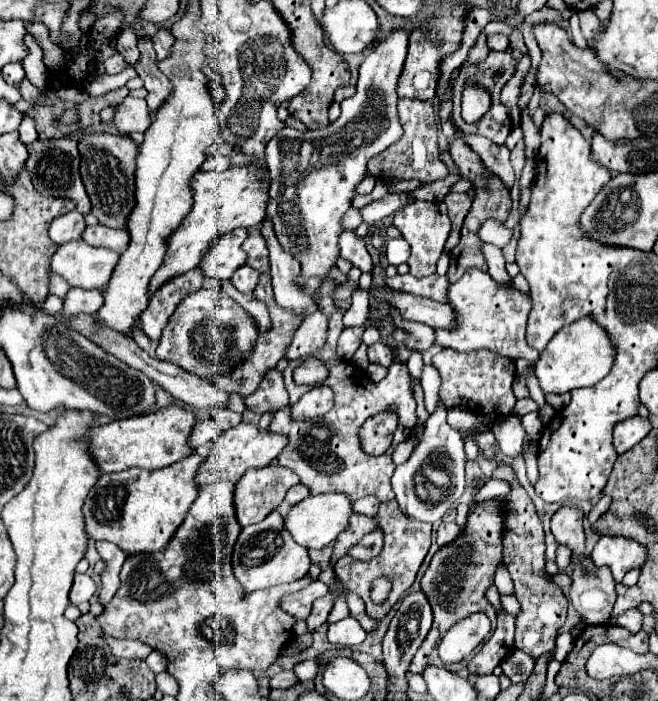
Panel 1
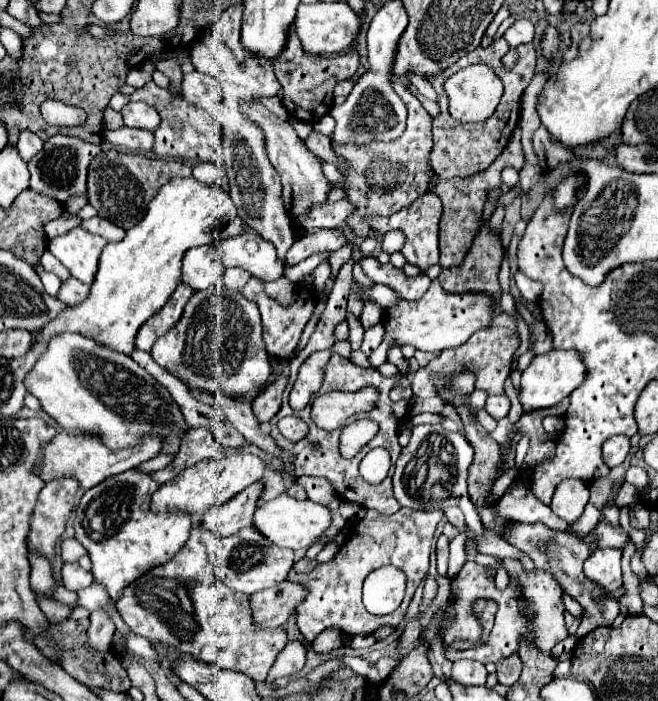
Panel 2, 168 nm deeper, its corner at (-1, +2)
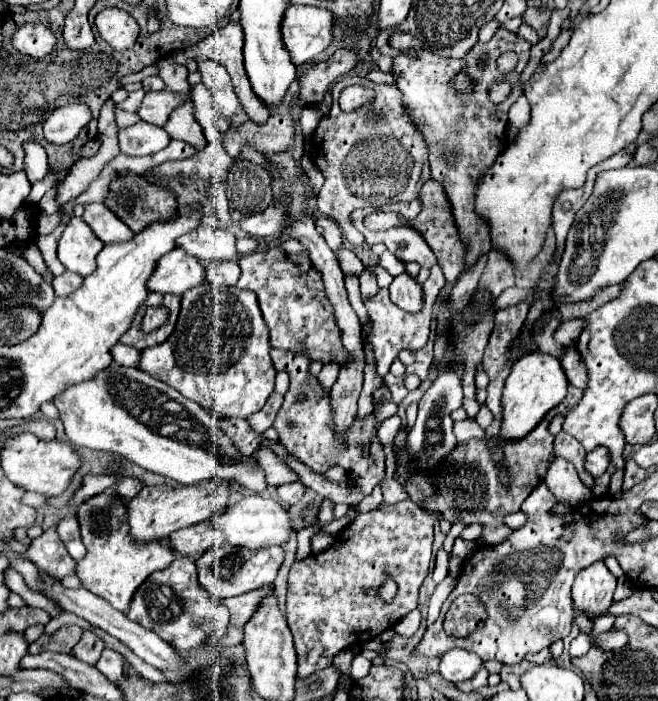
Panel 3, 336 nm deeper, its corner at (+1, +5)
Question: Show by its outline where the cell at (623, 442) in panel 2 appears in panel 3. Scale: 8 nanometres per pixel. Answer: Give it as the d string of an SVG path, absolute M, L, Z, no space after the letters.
M595 448L593 452L589 452L587 456L585 456L585 470L593 476L593 478L597 478L597 476L601 476L605 470L607 470L607 466L609 466L609 450L607 448Z

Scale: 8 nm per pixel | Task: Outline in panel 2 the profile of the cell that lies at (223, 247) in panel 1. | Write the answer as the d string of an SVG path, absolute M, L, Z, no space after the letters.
M201 245L185 253L181 281L191 285L195 291L203 291L215 285L223 277L223 271L223 263L215 261L215 257L211 255L211 247Z

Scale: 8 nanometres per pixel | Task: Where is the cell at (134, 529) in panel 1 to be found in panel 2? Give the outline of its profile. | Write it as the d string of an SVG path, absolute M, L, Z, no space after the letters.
M131 469L87 489L77 505L73 523L75 537L89 551L95 581L99 581L113 599L119 599L123 587L137 577L167 563L189 537L193 515L179 515L179 511L155 515L155 511L151 511L151 495L157 489L159 483L151 473Z

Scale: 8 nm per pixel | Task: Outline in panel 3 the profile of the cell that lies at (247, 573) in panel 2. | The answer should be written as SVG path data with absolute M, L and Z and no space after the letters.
M217 546L213 550L207 550L201 558L197 558L197 576L199 584L203 590L209 592L213 598L231 598L245 594L249 590L257 590L261 586L267 586L275 580L277 570L283 562L283 548L281 546L269 546L269 548L259 548L259 550L247 550L247 548L237 548L237 546Z

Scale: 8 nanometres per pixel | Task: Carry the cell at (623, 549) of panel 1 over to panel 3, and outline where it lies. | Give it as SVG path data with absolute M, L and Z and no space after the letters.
M603 562L591 564L581 570L573 582L573 616L585 614L587 618L603 616L613 602L615 592L615 576L607 570Z

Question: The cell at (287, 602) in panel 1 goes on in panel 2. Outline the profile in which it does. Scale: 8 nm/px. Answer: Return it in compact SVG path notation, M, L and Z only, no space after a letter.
M283 581L271 589L251 595L255 623L259 623L261 627L283 625L291 615L295 615L295 607L305 597L307 597L307 587L291 581Z

